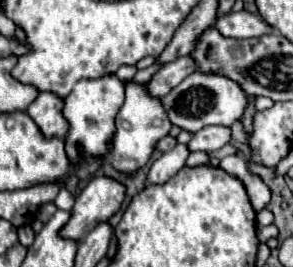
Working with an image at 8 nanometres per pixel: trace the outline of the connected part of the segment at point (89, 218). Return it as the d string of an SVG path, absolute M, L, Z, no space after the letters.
M95 177L83 191L77 195L75 205L71 209L69 221L61 227L59 235L73 241L83 241L85 235L113 213L117 213L121 201L125 197L125 187L109 177Z

